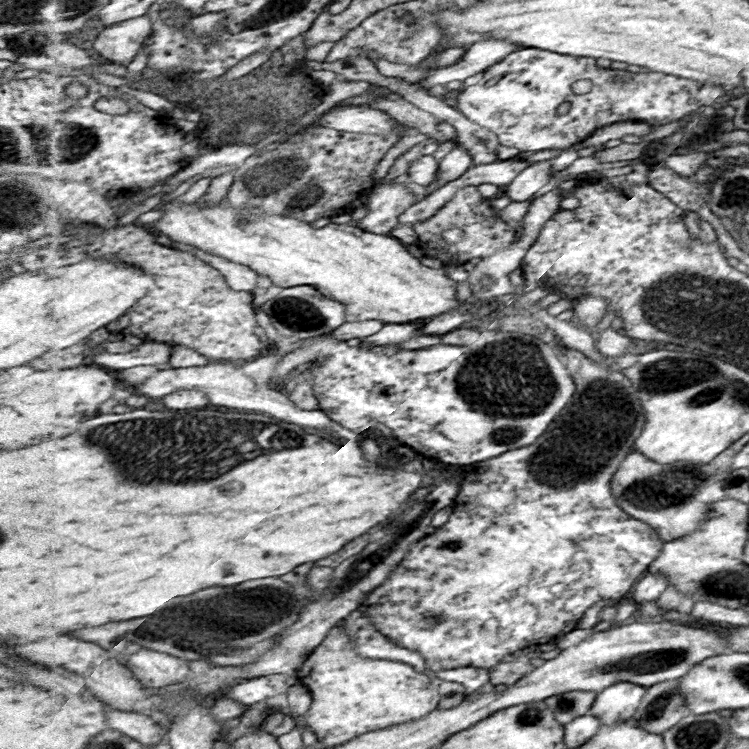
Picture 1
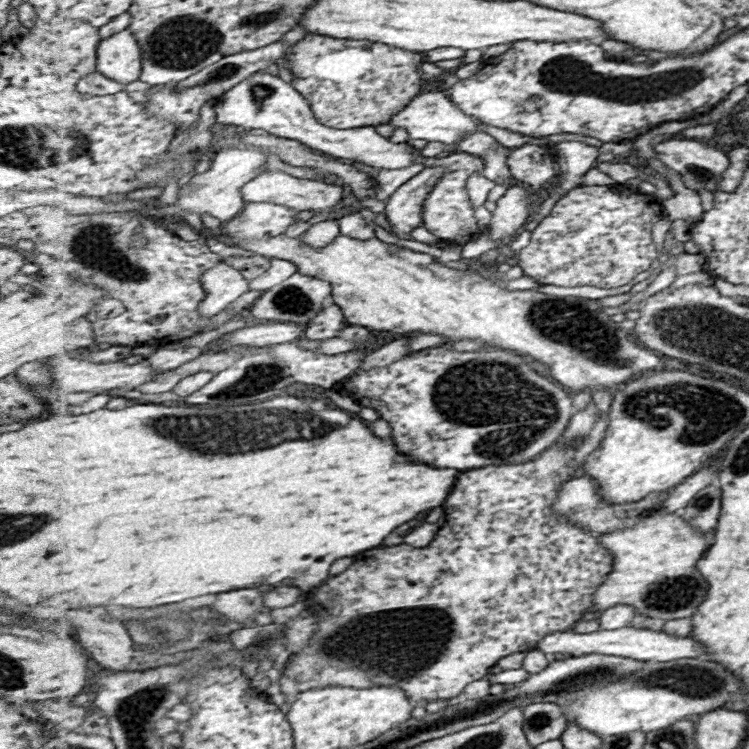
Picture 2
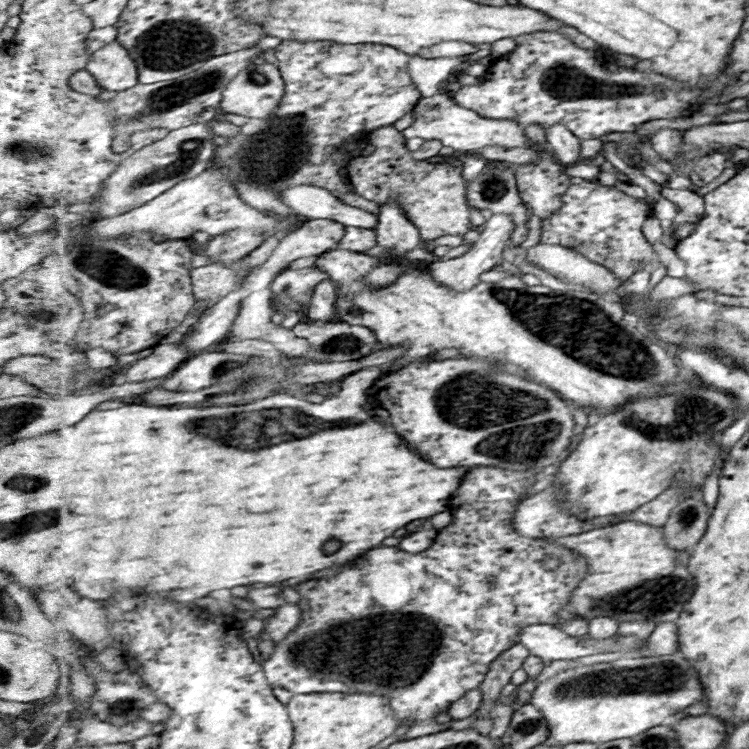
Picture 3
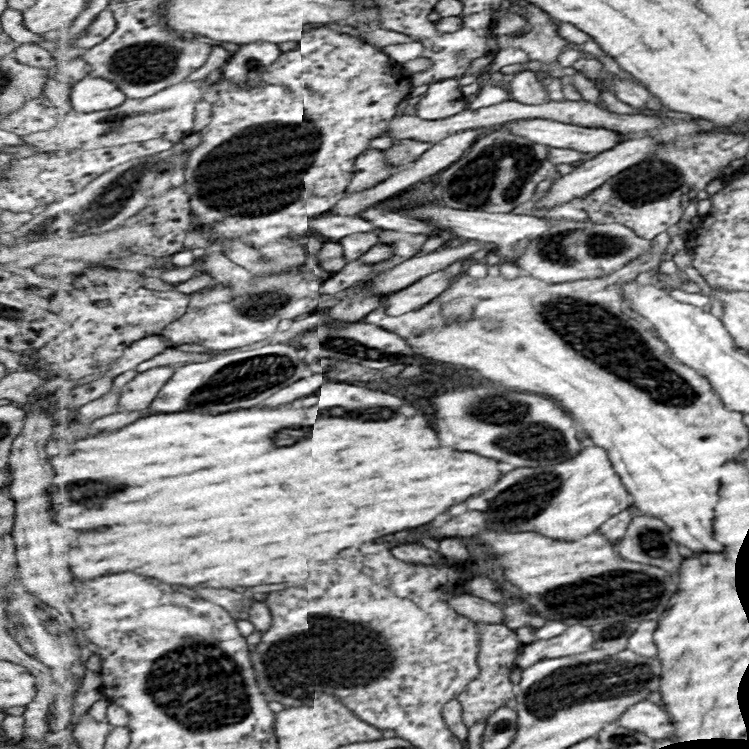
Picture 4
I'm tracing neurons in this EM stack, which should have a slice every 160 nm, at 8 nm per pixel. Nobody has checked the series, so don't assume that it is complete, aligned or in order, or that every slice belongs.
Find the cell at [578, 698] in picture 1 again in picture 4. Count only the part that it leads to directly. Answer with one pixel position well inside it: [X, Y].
[500, 731]

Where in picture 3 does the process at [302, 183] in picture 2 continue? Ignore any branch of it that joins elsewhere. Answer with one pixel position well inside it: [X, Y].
[312, 202]

